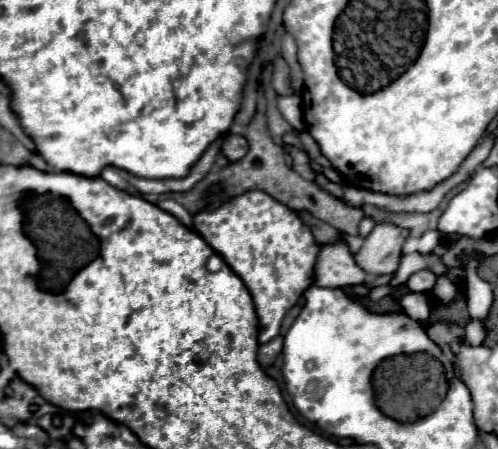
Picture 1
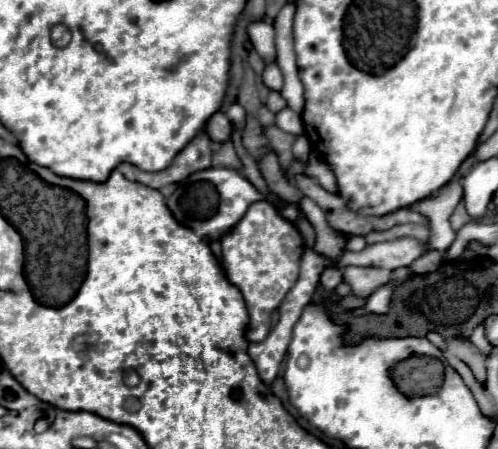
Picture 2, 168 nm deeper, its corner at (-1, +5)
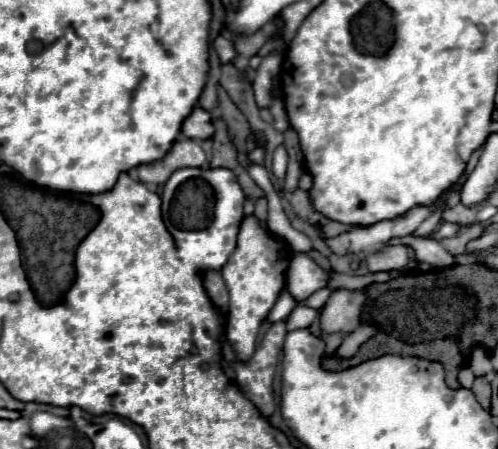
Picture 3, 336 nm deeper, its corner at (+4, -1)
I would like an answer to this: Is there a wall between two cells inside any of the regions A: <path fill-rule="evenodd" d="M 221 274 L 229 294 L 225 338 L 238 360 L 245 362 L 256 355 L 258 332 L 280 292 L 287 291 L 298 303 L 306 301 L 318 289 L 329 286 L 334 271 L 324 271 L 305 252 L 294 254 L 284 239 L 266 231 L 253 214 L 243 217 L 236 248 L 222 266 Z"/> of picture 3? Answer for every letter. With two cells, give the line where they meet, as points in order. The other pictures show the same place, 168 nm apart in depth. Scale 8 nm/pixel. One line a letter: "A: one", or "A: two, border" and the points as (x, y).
A: two, border (293, 253), (286, 271), (285, 289)

